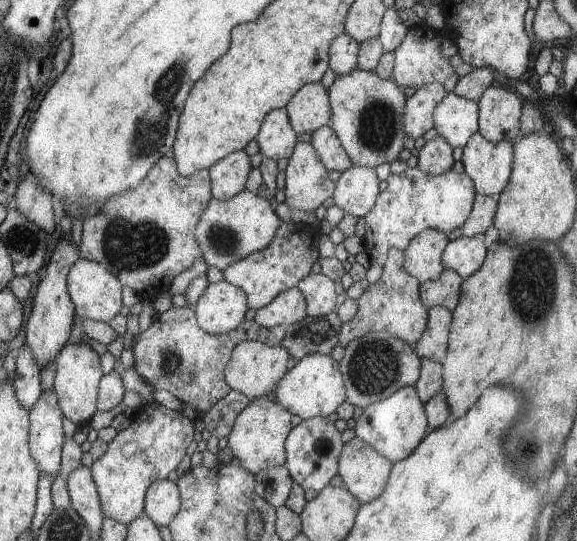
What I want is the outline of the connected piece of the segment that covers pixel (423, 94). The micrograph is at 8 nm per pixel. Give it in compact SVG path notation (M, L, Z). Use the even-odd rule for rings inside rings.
M439 83L425 85L407 98L405 130L414 141L434 129L434 111L449 95L446 86Z

